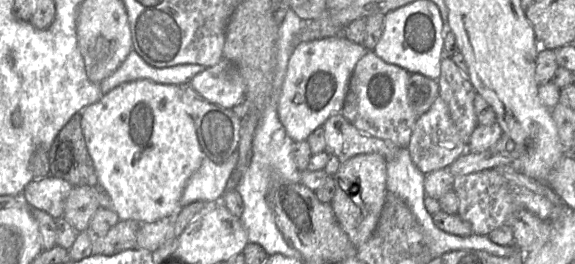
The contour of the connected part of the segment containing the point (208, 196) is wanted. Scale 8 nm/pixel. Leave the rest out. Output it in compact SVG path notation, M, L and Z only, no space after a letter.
M238 152L233 153L224 163L215 164L203 154L202 164L189 178L183 190L181 208L195 201L221 203L226 184L235 169Z

